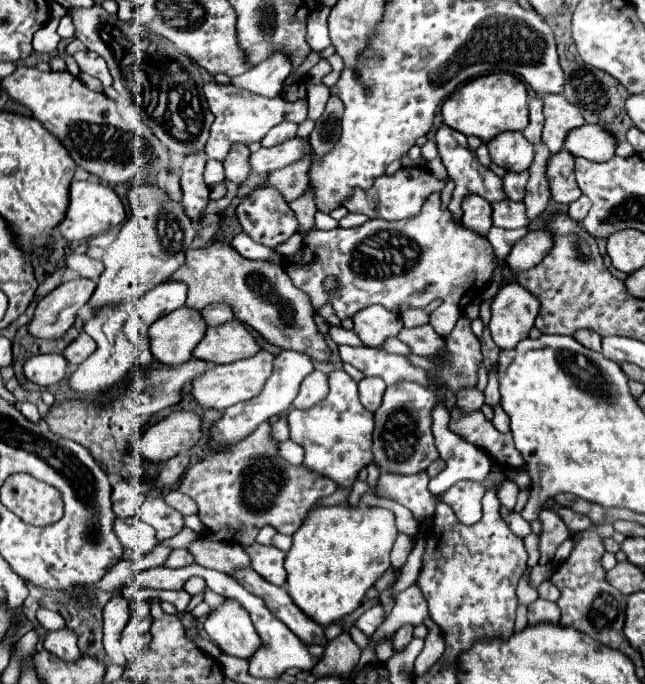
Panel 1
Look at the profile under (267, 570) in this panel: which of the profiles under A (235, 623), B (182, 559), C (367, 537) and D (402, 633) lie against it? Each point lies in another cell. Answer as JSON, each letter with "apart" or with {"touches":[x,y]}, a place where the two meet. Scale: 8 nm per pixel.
{"A":"apart","B":"apart","C":{"touches":[285,569]},"D":"apart"}

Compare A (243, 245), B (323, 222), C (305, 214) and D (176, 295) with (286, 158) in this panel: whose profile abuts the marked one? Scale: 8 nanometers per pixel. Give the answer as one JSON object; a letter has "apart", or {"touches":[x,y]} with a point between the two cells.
{"A":"apart","B":"apart","C":"apart","D":"apart"}

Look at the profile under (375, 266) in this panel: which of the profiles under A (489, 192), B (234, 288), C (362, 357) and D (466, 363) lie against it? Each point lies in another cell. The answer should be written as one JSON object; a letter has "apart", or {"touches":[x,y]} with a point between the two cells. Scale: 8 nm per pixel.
{"A":{"touches":[451,215]},"B":{"touches":[299,287]},"C":"apart","D":{"touches":[453,328]}}

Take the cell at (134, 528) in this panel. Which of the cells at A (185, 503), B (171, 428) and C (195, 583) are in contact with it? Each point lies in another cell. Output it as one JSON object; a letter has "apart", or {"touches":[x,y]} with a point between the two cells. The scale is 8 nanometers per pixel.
{"A":"apart","B":"apart","C":"apart"}

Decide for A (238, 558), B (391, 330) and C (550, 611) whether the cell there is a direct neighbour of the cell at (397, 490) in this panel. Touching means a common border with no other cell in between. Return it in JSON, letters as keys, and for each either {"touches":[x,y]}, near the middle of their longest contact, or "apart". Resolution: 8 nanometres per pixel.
{"A":"apart","B":"apart","C":"apart"}

